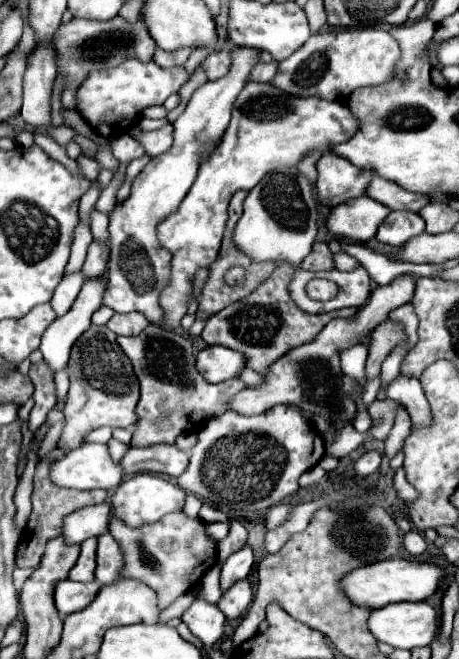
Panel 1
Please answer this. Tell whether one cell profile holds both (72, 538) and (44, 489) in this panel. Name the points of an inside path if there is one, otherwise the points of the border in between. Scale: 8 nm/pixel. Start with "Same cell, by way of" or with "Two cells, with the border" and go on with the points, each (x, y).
Two cells, with the border (63, 535), (64, 519), (69, 514), (72, 514), (75, 510), (109, 500)

